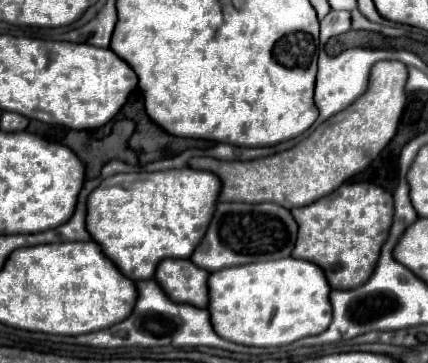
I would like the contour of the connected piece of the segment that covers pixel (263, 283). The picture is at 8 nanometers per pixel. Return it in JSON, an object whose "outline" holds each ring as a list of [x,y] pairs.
{"outline":[[[297,258],[233,266],[209,274],[209,316],[213,330],[235,344],[285,346],[299,338],[321,334],[329,326],[329,284],[317,264]]]}

